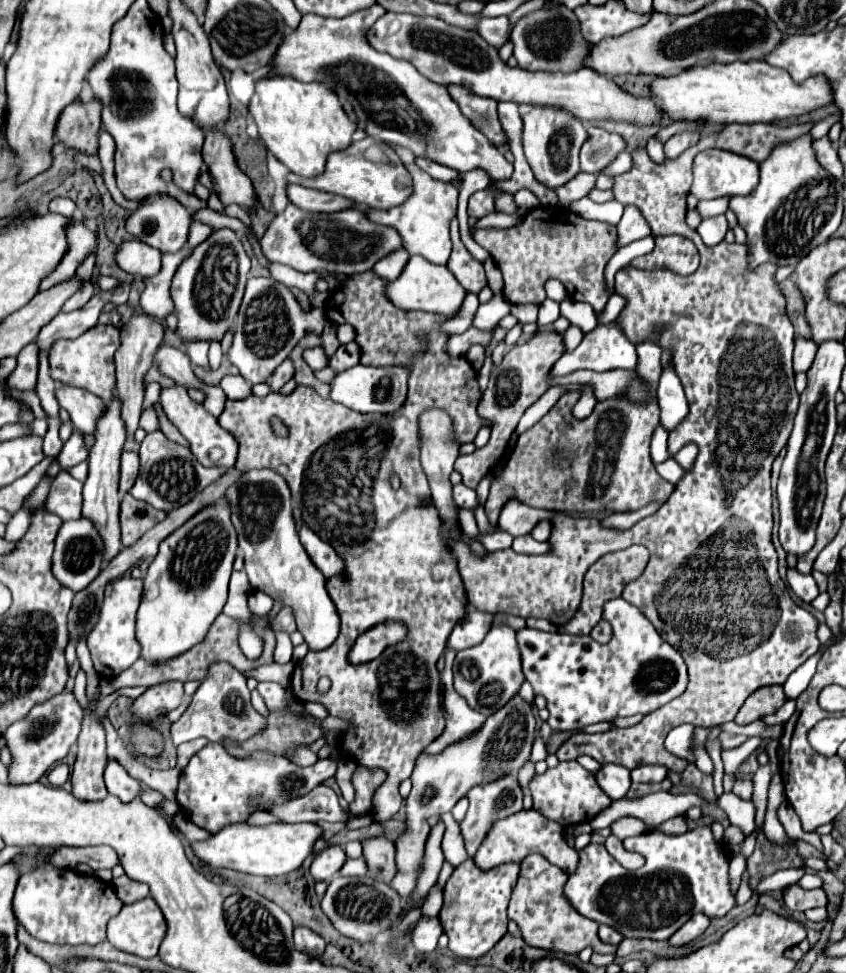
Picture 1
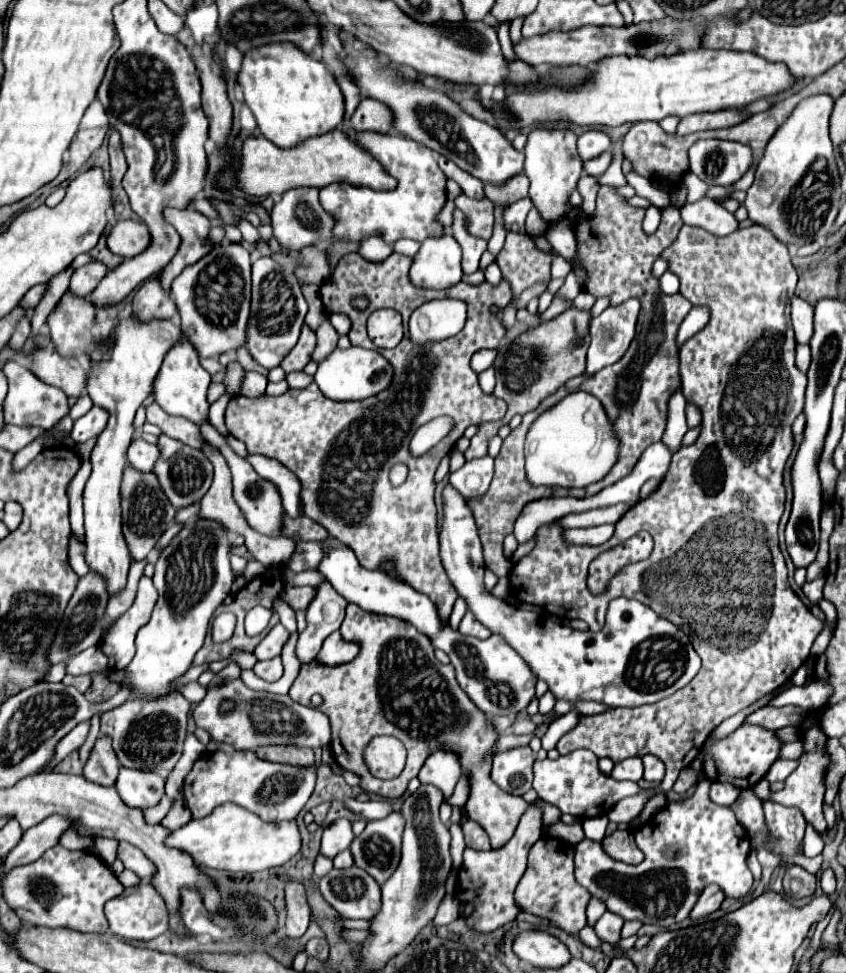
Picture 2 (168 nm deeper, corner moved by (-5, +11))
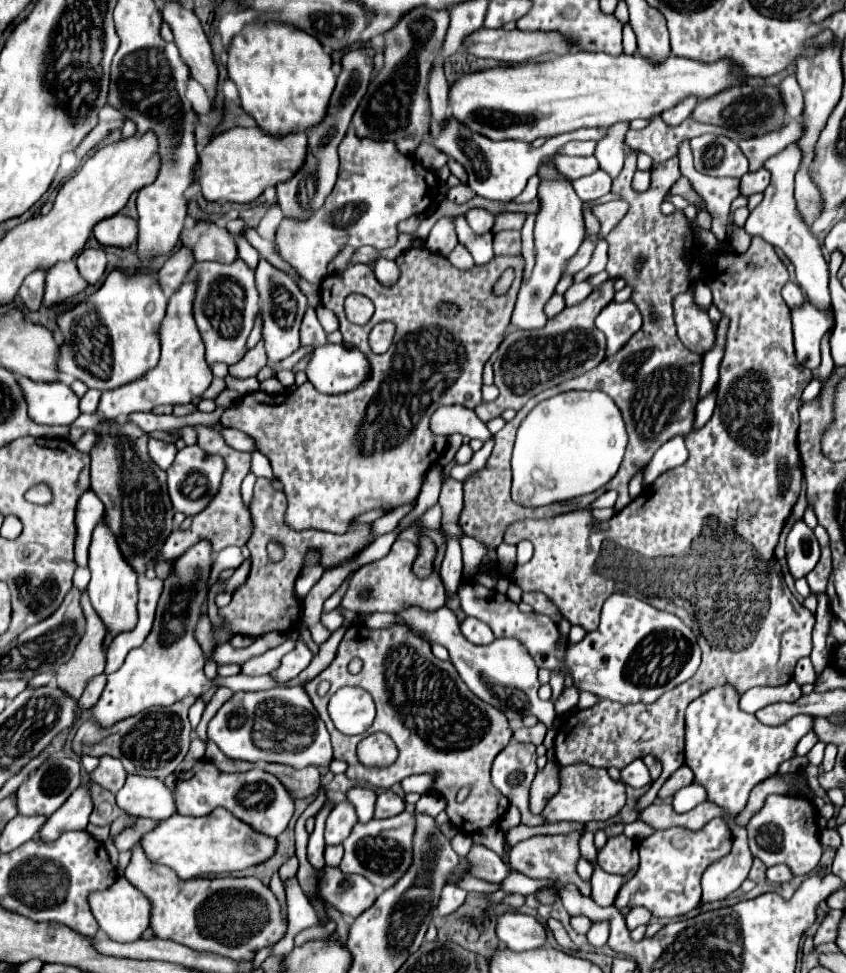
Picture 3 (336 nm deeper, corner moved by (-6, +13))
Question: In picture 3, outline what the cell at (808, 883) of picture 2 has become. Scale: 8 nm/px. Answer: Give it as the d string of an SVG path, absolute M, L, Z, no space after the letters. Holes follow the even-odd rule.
M774 865L766 871L766 879L774 881L774 883L786 883L786 881L792 879L792 873L786 865Z

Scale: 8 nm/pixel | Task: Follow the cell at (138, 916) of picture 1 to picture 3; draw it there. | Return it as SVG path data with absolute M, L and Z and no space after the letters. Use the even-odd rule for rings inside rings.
M118 877L114 885L110 885L110 889L90 893L88 905L100 929L114 941L136 941L150 925L150 901L146 901L146 897L138 889L134 889L134 885L130 885L130 881L126 881L124 877Z

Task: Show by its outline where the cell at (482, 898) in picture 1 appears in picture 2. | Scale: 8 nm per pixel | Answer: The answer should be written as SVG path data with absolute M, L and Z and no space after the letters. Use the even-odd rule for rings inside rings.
M531 807L521 817L515 835L511 837L511 841L505 847L495 849L495 851L493 849L491 851L475 851L469 847L465 849L463 865L457 875L455 893L457 893L457 899L461 905L467 905L467 903L473 905L473 913L469 917L465 917L465 923L473 931L493 933L495 929L511 923L517 917L519 909L515 905L513 891L515 891L521 875L525 873L529 849L533 847L533 843L537 839L541 839L541 811L537 807Z

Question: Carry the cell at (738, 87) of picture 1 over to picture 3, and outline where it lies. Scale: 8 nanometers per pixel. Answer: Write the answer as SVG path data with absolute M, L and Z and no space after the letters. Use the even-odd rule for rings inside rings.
M570 51L550 61L528 61L462 75L450 85L448 101L452 117L474 133L492 141L520 139L532 143L538 137L554 137L580 127L610 127L618 121L652 119L688 95L706 99L740 83L742 77L728 61L706 65L670 55L660 65L652 65L638 53L612 57Z

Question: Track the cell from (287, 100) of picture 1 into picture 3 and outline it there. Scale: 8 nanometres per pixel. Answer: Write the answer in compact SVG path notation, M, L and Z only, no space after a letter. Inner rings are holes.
M244 25L228 49L228 77L236 83L240 103L256 123L274 135L318 125L336 85L332 59L316 37L292 25Z

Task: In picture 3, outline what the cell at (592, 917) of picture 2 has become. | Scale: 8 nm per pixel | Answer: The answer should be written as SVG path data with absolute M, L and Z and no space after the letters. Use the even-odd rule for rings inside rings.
M596 863L594 873L592 873L592 899L594 903L602 905L602 907L610 907L614 903L614 897L618 895L618 889L630 879L630 875L636 873L636 867L632 871L628 871L624 877L612 877L606 871L602 871Z

